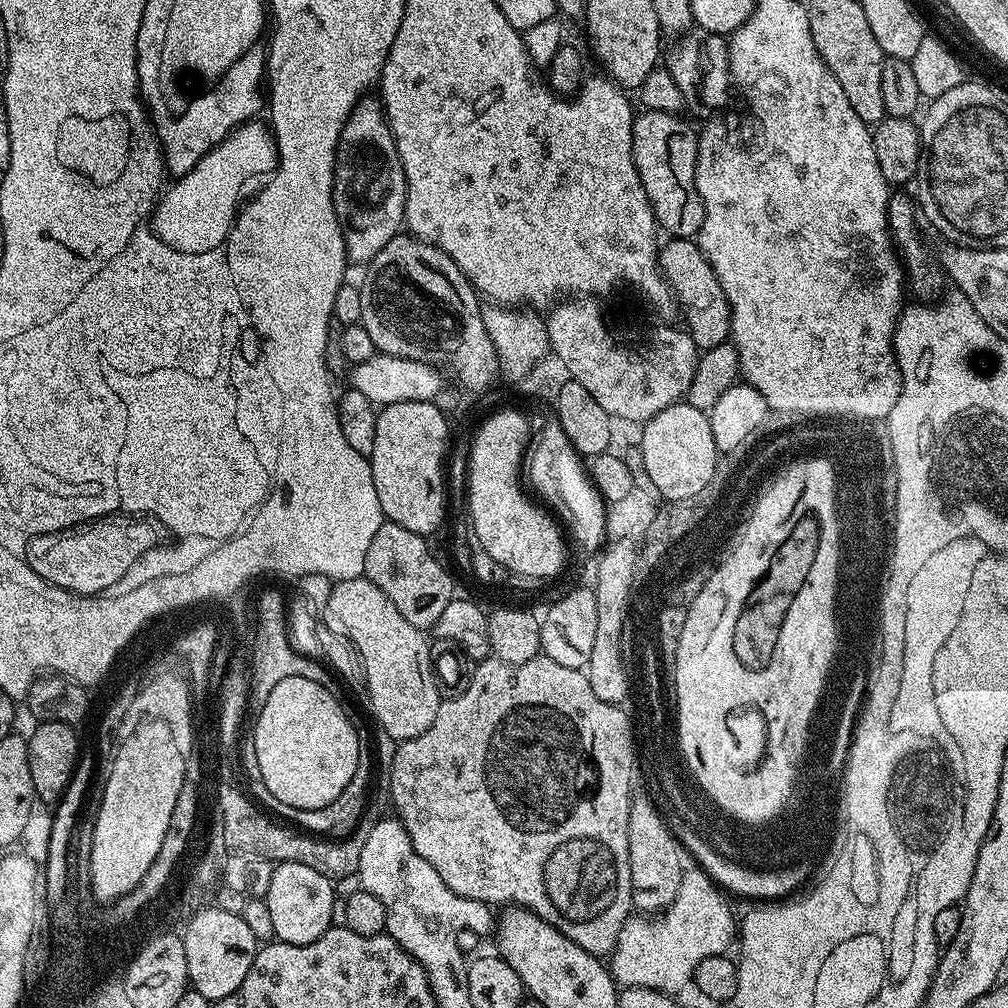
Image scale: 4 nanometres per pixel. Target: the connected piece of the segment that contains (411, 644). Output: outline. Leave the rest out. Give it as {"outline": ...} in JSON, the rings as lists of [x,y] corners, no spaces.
{"outline":[[[365,575],[335,581],[326,608],[332,615],[331,623],[355,648],[363,667],[362,684],[368,687],[368,704],[381,730],[392,742],[409,740],[426,731],[430,722],[434,722],[442,699],[442,688],[434,671],[434,652],[428,649],[424,637],[427,635],[410,626],[398,614],[398,606]]]}

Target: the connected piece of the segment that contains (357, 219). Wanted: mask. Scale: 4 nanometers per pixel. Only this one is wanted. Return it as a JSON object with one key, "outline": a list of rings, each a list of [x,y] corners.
{"outline":[[[361,98],[348,115],[348,121],[340,135],[340,145],[336,147],[336,173],[332,179],[332,201],[336,207],[336,217],[344,231],[344,245],[349,261],[353,265],[367,265],[401,231],[406,206],[406,174],[398,158],[396,143],[384,115],[379,99]]]}

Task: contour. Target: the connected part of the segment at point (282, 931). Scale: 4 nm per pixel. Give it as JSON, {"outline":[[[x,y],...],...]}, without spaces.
{"outline":[[[302,862],[276,864],[266,897],[275,939],[294,946],[320,939],[328,928],[333,927],[332,915],[338,912],[338,896],[336,900],[336,892],[332,888],[335,888],[333,881],[310,866],[302,866]]]}

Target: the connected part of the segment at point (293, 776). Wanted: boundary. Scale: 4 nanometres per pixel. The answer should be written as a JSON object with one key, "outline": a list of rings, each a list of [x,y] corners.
{"outline":[[[288,677],[279,682],[270,693],[266,706],[262,706],[254,716],[256,729],[250,736],[250,742],[257,750],[259,783],[264,783],[263,791],[284,802],[287,806],[302,810],[318,810],[322,806],[330,806],[342,790],[354,778],[354,770],[358,770],[358,750],[362,740],[356,733],[354,725],[348,721],[342,705],[336,701],[336,692],[331,688],[323,688],[307,678]]]}

